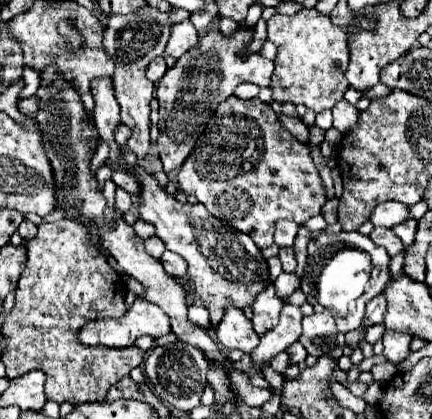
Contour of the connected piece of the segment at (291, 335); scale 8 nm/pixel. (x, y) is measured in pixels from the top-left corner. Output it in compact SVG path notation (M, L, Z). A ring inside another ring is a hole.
M286 303L280 313L280 323L274 329L266 331L260 337L258 347L252 351L252 365L262 373L264 365L272 363L272 359L280 351L298 341L300 333L302 333L302 311L300 307Z

